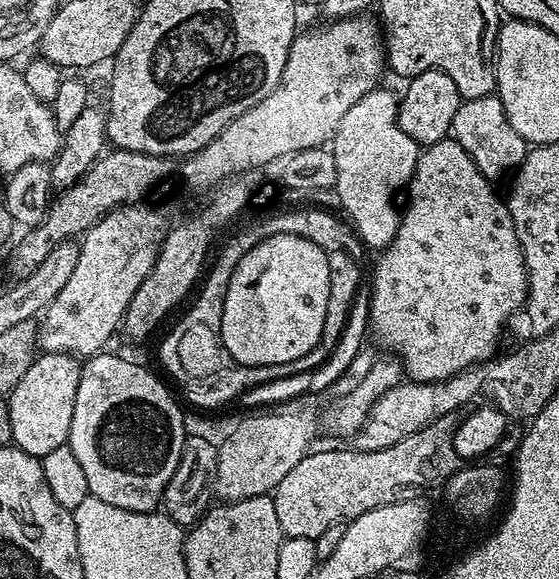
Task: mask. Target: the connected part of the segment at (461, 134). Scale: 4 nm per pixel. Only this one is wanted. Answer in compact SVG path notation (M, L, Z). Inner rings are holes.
M495 93L463 99L458 112L454 112L450 136L466 148L466 156L474 160L478 172L489 180L497 180L503 174L511 175L524 163L530 149L529 143L514 132L510 120L506 120L506 108L502 108L502 100Z

